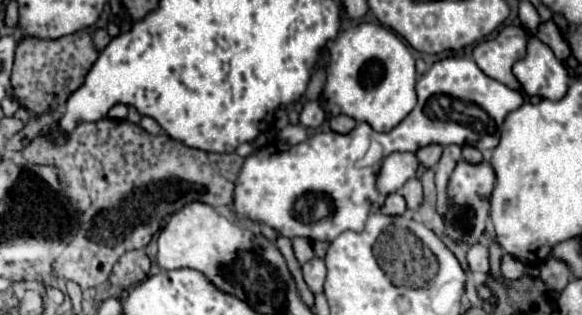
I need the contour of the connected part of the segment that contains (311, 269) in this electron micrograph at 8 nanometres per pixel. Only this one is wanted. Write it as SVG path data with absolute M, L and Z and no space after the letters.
M313 258L303 266L303 276L305 282L315 290L321 292L323 290L323 280L325 280L325 262L321 258Z

